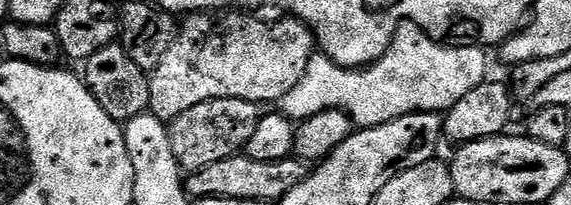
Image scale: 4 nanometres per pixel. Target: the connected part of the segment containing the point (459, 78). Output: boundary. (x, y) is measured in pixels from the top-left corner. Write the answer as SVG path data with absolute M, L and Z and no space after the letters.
M405 20L397 25L388 51L371 66L340 66L323 52L313 53L303 76L279 99L278 110L293 120L312 116L314 112L322 110L344 110L360 128L393 122L396 118L416 114L420 110L447 112L454 104L458 104L458 100L462 100L462 96L466 96L466 92L470 92L470 88L478 88L478 84L489 77L488 58L483 53L487 54L476 44L445 44L433 38L423 25Z

